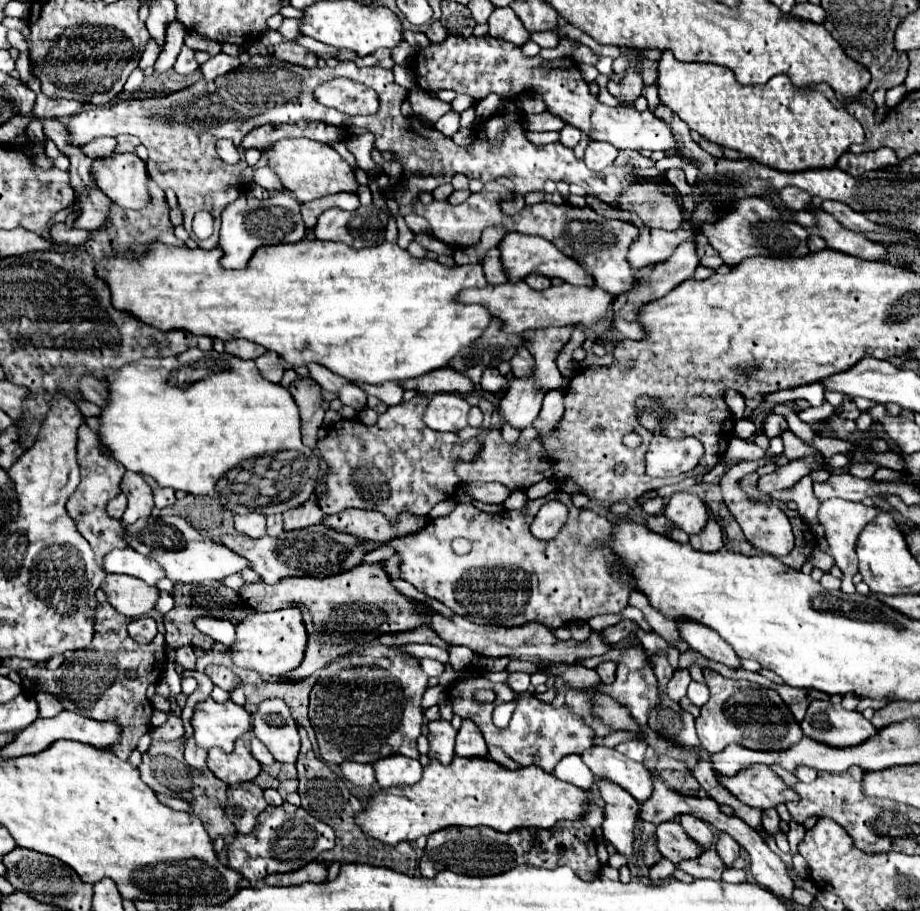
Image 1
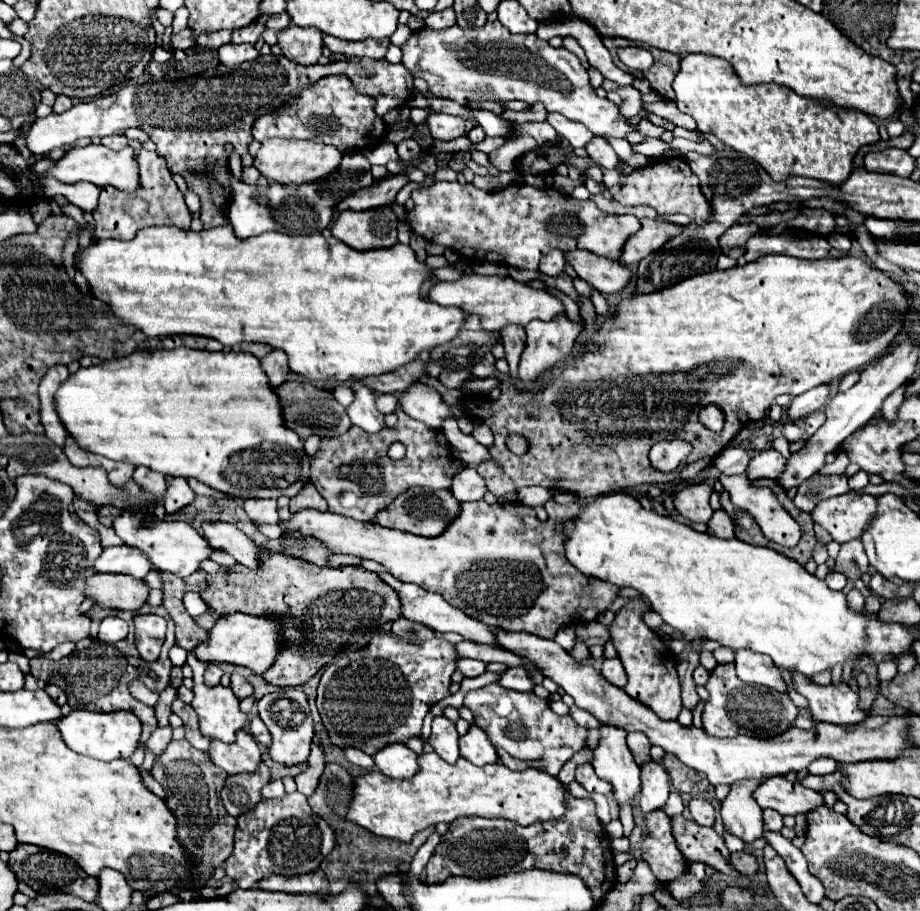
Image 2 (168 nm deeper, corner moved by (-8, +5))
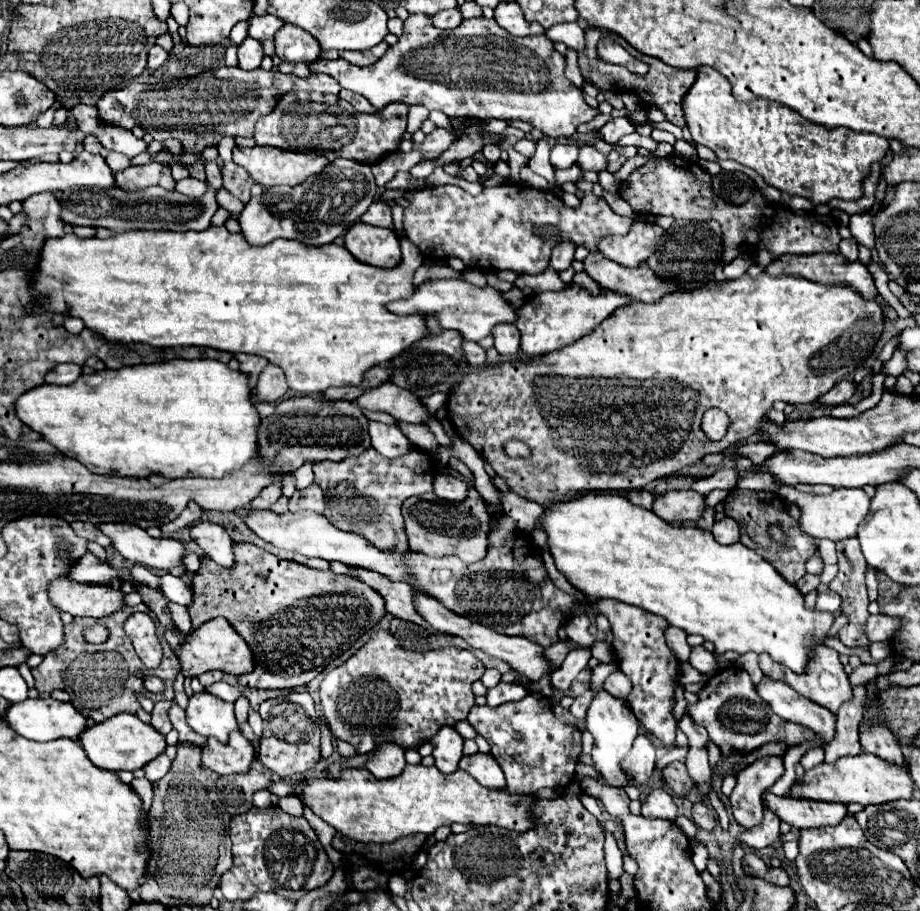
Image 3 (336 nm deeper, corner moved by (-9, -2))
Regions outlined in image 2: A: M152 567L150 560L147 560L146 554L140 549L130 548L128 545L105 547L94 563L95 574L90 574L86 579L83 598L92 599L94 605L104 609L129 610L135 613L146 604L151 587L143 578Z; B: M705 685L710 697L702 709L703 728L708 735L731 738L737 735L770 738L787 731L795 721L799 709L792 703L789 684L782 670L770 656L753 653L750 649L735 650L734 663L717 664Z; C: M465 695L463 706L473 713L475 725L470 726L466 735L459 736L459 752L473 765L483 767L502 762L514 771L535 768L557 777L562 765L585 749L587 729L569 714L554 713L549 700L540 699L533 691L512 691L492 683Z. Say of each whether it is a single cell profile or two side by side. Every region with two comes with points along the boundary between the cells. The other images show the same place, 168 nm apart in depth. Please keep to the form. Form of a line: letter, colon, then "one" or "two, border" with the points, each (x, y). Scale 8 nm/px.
A: two, border (95, 573), (115, 572), (142, 579)
B: two, border (734, 663), (736, 673), (744, 681), (762, 684), (787, 693)
C: two, border (475, 725), (485, 734), (489, 743), (494, 748), (499, 761)

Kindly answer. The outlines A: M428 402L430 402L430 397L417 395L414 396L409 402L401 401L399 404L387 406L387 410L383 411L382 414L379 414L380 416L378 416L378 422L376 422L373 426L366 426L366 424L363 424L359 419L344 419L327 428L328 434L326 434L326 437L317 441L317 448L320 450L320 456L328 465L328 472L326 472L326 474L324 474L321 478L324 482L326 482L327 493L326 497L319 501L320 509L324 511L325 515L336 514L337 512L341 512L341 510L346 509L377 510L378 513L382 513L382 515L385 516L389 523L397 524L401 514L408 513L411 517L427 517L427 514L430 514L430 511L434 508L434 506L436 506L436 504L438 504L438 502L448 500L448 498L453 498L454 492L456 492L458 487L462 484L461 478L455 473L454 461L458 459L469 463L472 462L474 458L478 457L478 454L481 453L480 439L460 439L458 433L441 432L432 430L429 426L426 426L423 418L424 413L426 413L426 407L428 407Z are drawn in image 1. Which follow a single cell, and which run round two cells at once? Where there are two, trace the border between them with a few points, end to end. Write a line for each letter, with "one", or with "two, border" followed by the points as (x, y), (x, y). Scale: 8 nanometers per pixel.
A: one

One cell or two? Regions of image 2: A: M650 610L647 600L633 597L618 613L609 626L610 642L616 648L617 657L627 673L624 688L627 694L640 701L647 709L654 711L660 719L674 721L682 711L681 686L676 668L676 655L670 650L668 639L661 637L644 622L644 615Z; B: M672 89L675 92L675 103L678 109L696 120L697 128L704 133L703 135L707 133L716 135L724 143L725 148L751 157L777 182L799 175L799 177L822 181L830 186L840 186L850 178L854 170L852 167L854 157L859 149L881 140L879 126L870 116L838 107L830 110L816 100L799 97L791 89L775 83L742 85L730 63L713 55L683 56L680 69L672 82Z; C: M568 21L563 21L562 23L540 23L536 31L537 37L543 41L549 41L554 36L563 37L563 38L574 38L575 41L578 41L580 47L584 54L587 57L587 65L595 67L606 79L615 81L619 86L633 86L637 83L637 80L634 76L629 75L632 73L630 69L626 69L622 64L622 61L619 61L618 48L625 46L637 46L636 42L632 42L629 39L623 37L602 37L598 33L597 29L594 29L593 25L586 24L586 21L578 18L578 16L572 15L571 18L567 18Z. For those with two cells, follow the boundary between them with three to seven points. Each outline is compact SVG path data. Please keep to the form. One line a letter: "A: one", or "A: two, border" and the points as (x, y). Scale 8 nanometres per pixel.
A: one
B: one
C: two, border (603, 37), (602, 44), (611, 56), (611, 60), (628, 73)

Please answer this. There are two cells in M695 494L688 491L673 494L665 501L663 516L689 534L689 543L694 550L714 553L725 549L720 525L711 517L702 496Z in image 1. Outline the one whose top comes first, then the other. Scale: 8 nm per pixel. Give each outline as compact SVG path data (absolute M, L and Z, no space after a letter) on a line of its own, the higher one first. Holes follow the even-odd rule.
M676 492L665 501L663 516L671 520L679 530L689 536L701 534L711 519L711 513L704 505L702 496L696 492Z
M713 518L709 519L705 530L702 530L701 534L689 536L689 543L694 550L706 553L714 553L725 549L720 525Z

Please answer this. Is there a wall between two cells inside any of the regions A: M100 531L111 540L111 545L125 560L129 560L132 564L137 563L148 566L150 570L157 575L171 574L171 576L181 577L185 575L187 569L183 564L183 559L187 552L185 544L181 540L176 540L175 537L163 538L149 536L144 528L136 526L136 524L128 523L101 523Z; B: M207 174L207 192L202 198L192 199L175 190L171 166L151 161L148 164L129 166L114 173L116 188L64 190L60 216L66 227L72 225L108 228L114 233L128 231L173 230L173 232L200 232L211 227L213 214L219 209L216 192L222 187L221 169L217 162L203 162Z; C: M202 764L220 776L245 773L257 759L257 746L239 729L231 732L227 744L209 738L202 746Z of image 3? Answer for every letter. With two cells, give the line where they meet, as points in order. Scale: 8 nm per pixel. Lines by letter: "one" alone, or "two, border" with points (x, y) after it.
A: one
B: two, border (116, 187), (134, 191), (150, 185), (158, 185), (168, 190), (174, 190)
C: one

